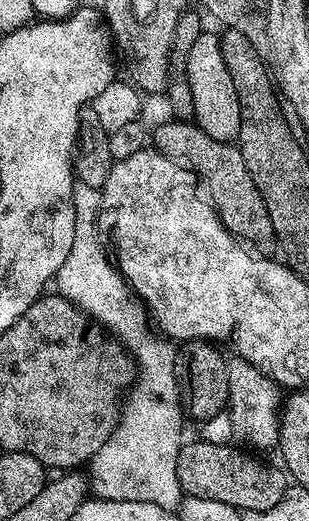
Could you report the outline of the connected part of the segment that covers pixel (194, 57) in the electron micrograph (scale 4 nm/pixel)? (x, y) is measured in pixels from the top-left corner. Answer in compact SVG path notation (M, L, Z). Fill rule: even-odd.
M203 30L200 38L196 38L192 50L188 50L186 73L188 86L192 90L193 123L197 124L200 130L204 130L208 138L216 138L216 142L237 141L240 134L240 98L236 94L232 74L228 74L224 54L220 54L220 42L215 33Z

